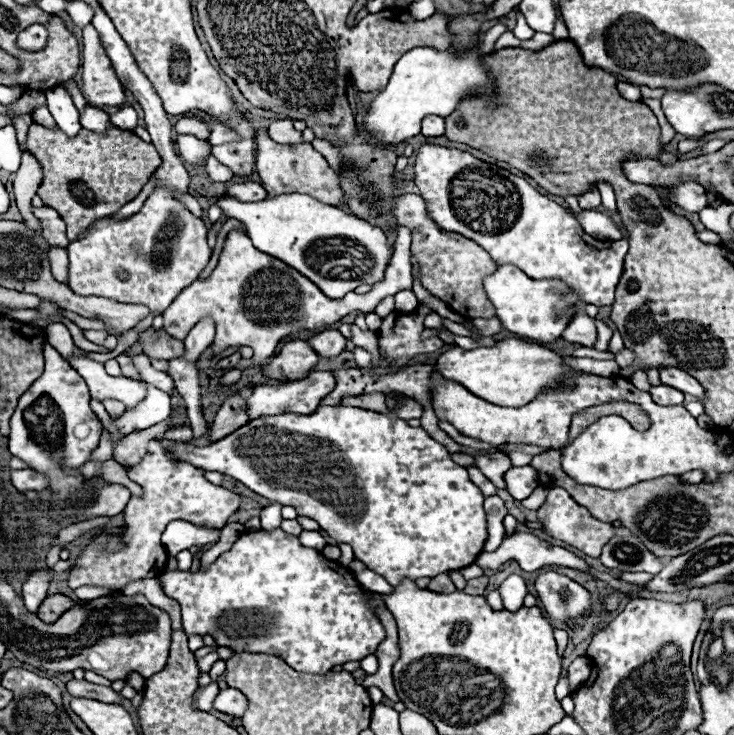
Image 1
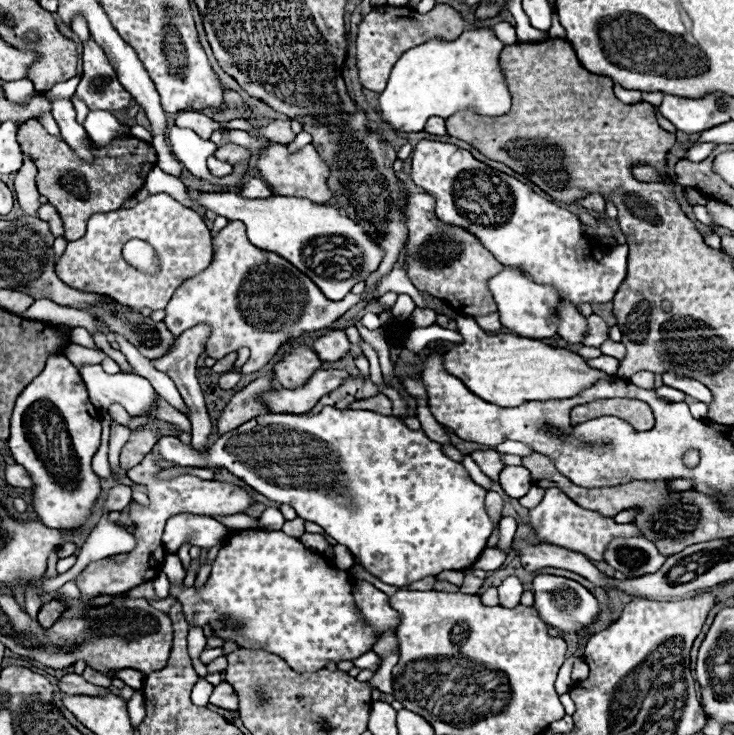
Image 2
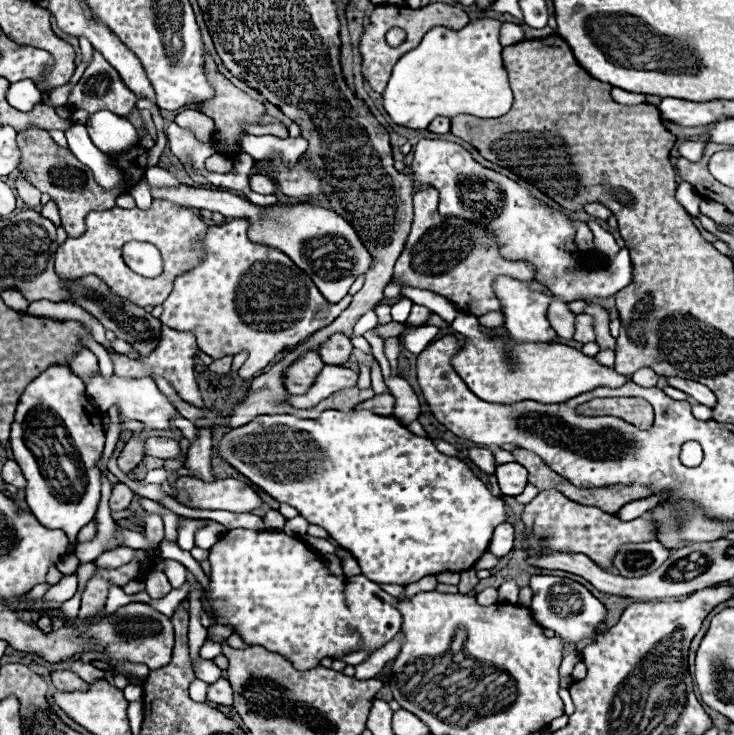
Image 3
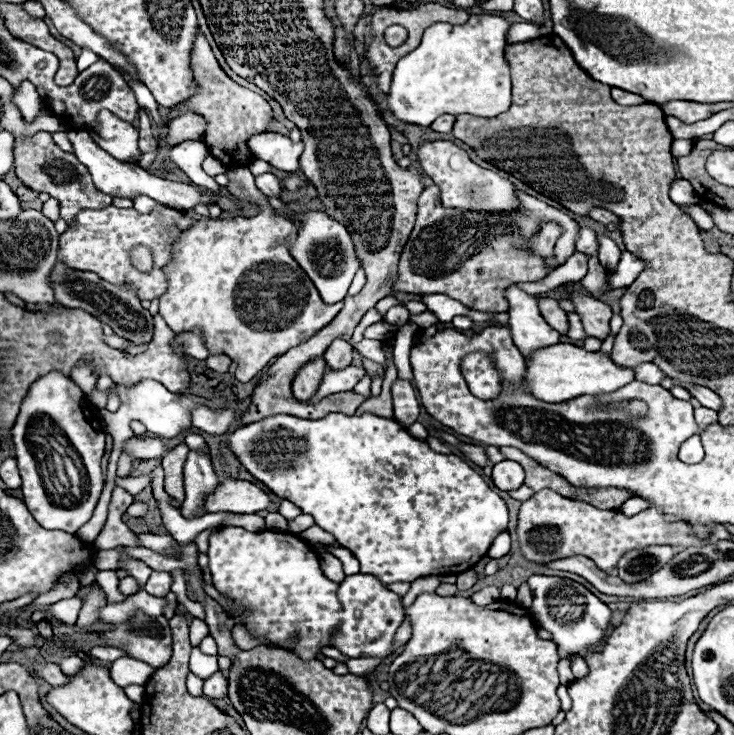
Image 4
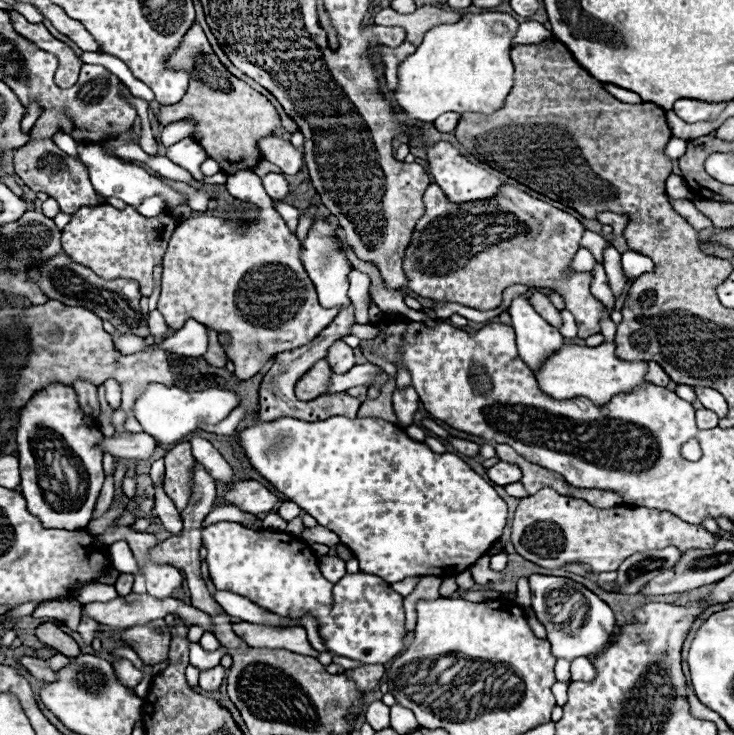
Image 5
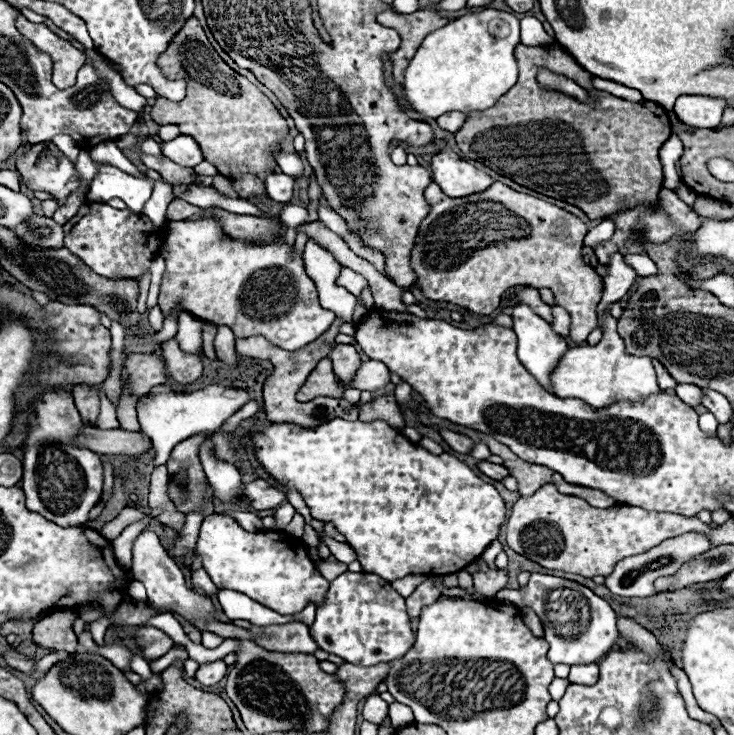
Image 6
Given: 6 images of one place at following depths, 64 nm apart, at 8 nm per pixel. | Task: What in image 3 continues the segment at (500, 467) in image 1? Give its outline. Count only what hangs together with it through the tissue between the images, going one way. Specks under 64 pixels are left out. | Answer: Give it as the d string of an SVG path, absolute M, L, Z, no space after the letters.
M468 448L468 458L470 458L480 470L494 474L496 462L494 462L494 456L492 456L490 450L486 450L486 448Z

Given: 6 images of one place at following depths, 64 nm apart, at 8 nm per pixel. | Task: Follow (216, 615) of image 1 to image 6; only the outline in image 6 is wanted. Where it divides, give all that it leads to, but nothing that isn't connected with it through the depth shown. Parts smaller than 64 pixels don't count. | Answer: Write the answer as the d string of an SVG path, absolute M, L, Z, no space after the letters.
M218 512L204 516L194 556L202 560L202 568L218 588L242 592L254 602L260 602L262 606L284 616L302 612L308 602L320 604L330 584L314 572L306 544L300 538L282 530L252 534L246 532L232 516Z

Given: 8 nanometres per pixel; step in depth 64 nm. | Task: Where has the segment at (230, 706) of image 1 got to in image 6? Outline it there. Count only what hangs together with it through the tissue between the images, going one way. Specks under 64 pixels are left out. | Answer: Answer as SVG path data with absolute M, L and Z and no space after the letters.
M214 660L214 662L202 664L198 668L196 680L206 684L206 686L214 686L214 684L218 684L226 676L226 670L228 670L228 666L224 664L224 660Z

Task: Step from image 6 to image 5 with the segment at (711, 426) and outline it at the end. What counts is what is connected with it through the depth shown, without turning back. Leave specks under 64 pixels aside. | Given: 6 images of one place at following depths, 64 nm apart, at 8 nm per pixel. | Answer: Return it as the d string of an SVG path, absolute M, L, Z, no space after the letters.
M702 408L702 410L696 410L696 422L700 430L710 430L718 426L718 416L712 410Z

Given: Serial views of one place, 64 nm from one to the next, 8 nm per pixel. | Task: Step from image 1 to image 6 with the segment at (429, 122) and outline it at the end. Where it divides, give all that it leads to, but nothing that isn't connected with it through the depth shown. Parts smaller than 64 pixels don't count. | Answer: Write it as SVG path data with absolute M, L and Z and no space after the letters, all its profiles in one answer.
M448 112L448 114L442 114L438 118L438 126L448 130L448 132L458 132L464 126L466 118L468 118L466 112Z

